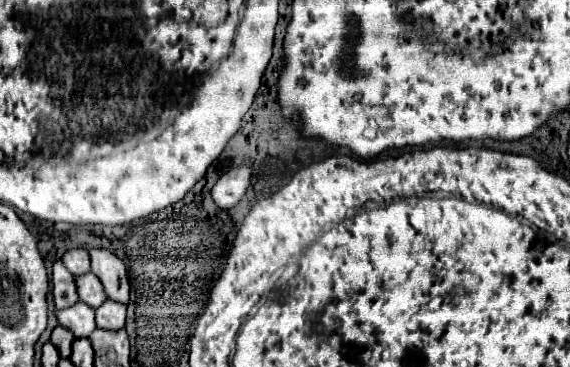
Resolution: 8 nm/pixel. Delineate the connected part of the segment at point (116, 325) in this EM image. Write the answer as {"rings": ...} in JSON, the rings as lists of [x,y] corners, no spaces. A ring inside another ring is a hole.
{"rings":[[[105,301],[95,311],[95,321],[97,327],[101,329],[123,329],[125,327],[125,305],[117,305],[115,301]]]}

